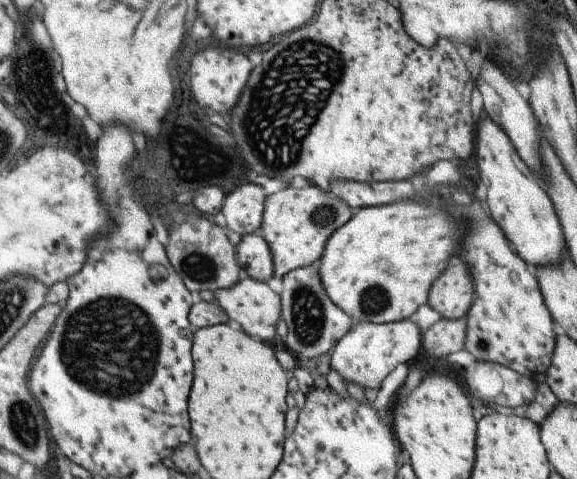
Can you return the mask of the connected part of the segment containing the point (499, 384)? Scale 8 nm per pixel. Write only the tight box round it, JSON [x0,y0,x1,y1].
[464,361,537,411]

